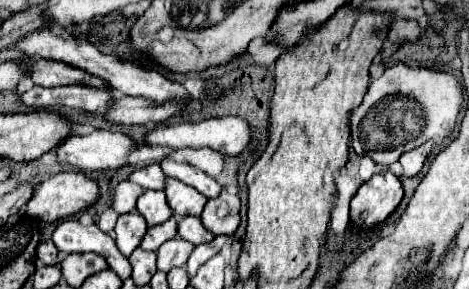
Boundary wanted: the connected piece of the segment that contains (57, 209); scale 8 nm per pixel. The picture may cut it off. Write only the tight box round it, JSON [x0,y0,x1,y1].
[25,173,99,223]

